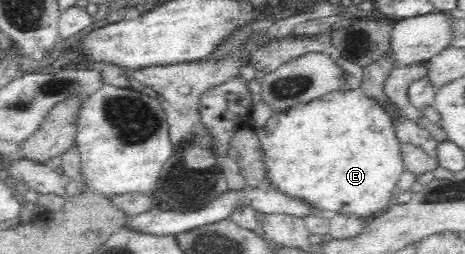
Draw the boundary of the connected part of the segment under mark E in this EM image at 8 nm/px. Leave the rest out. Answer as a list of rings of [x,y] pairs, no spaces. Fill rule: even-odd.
[[[338,87],[308,104],[274,112],[264,126],[254,131],[262,145],[270,182],[276,183],[286,193],[312,201],[337,214],[354,213],[366,219],[383,212],[393,203],[393,189],[406,170],[403,147],[396,136],[392,117],[377,100],[366,96],[361,87],[354,90]]]

